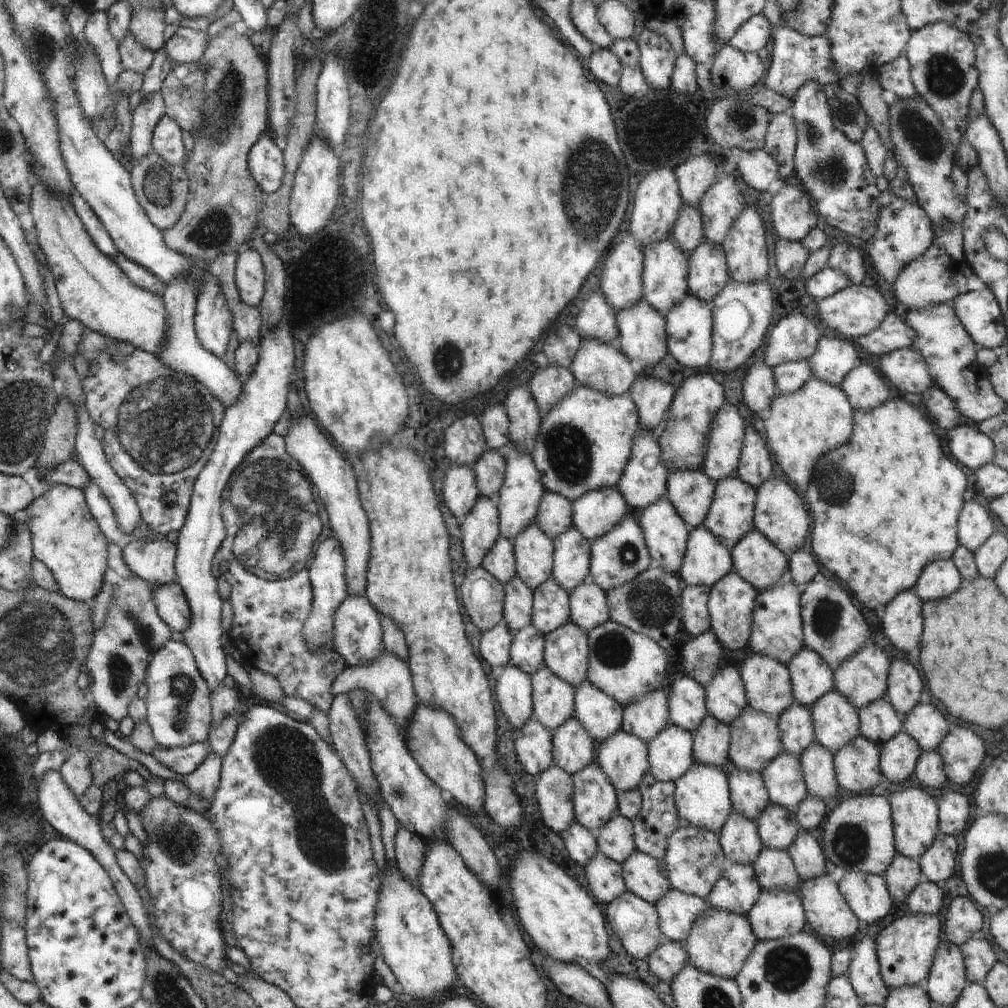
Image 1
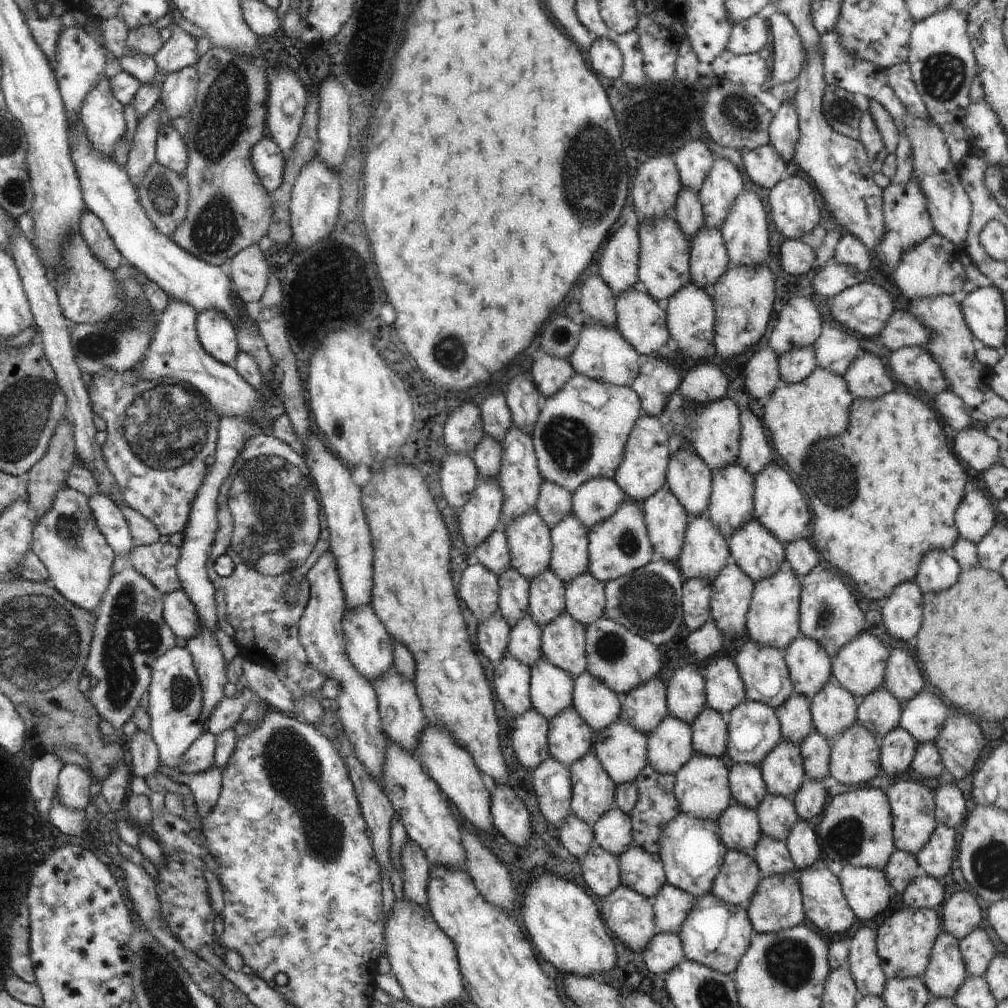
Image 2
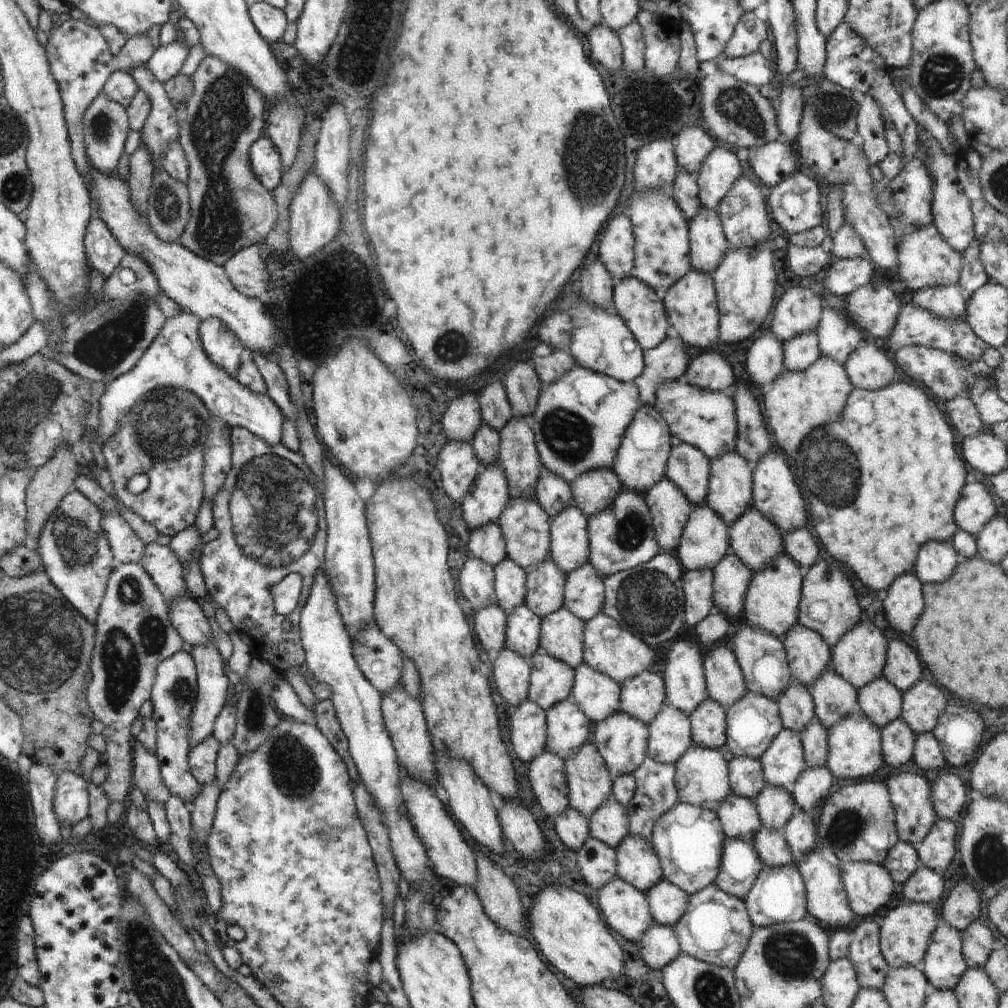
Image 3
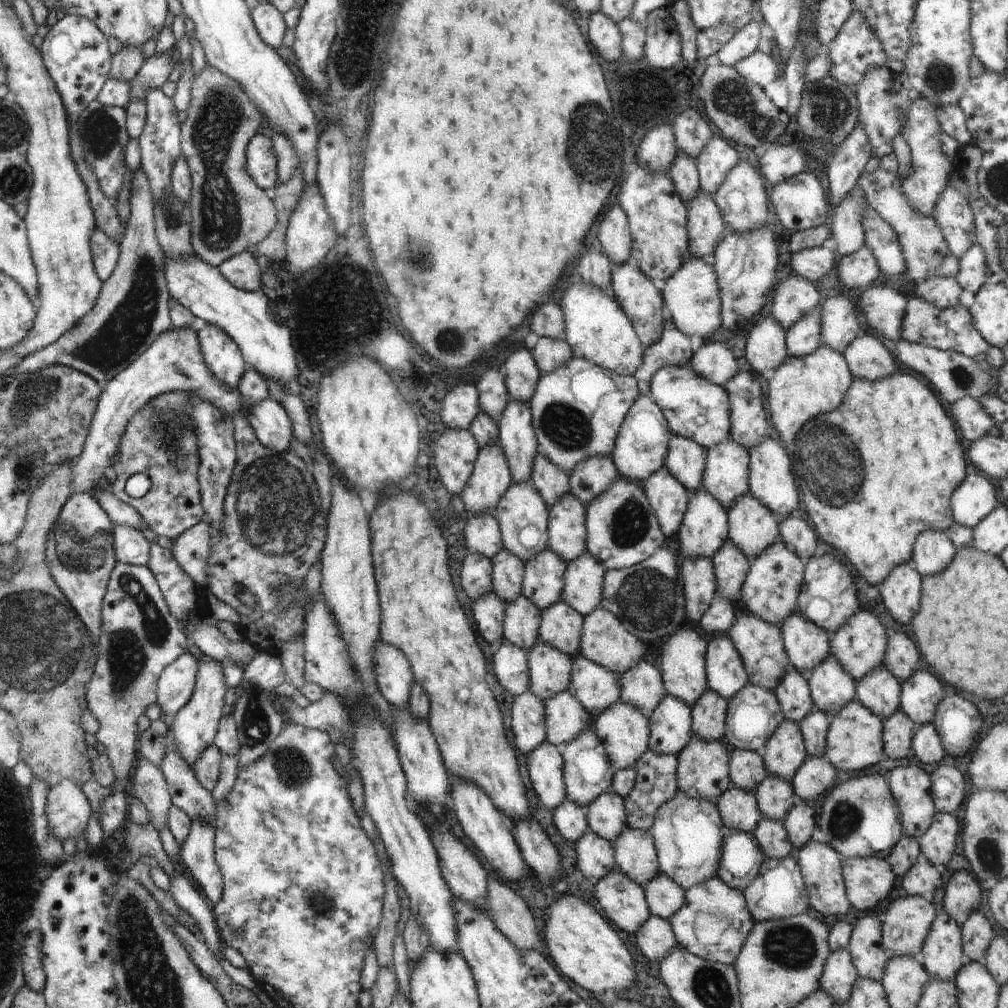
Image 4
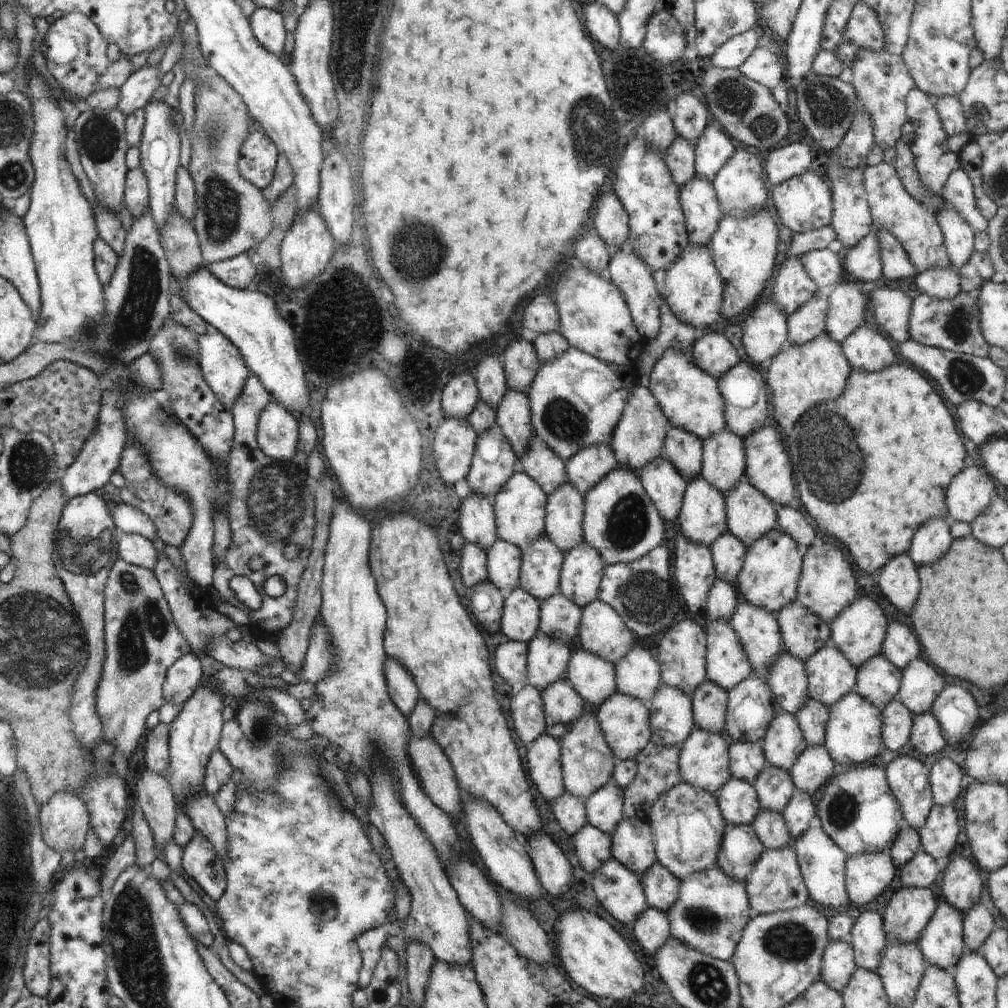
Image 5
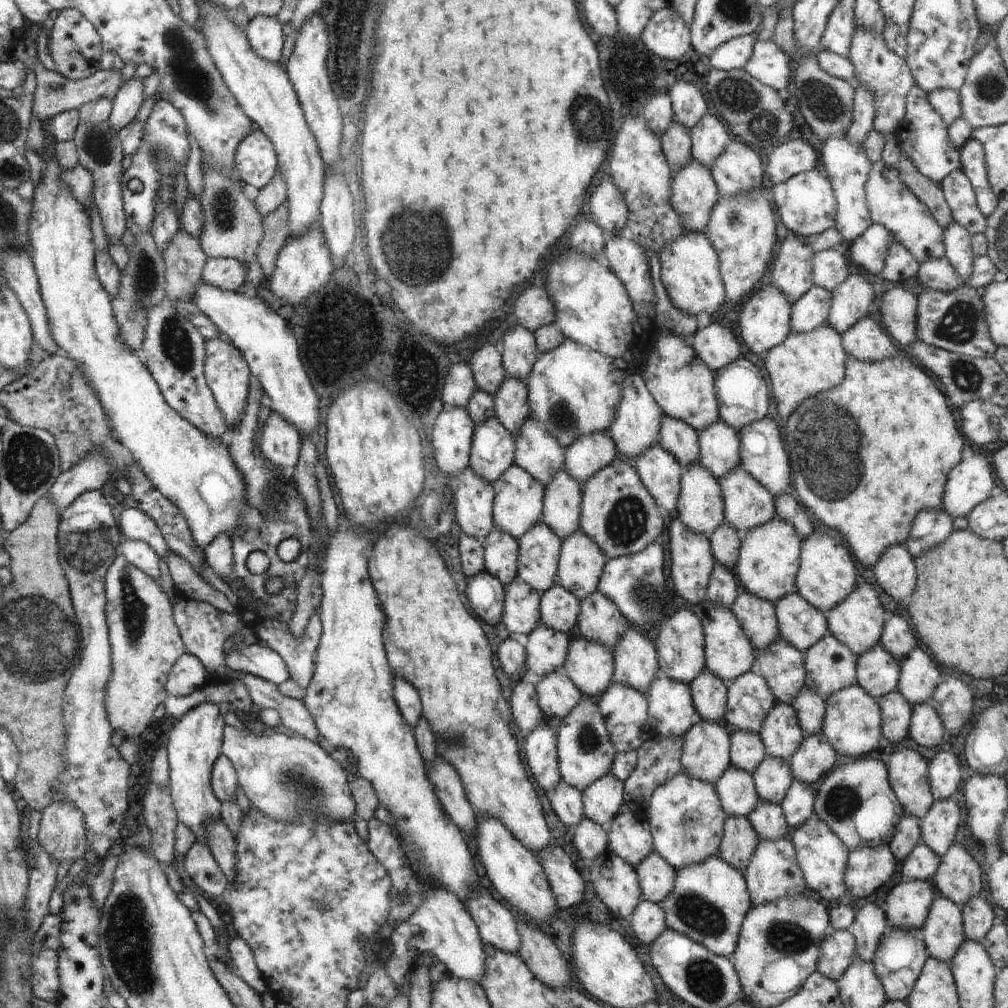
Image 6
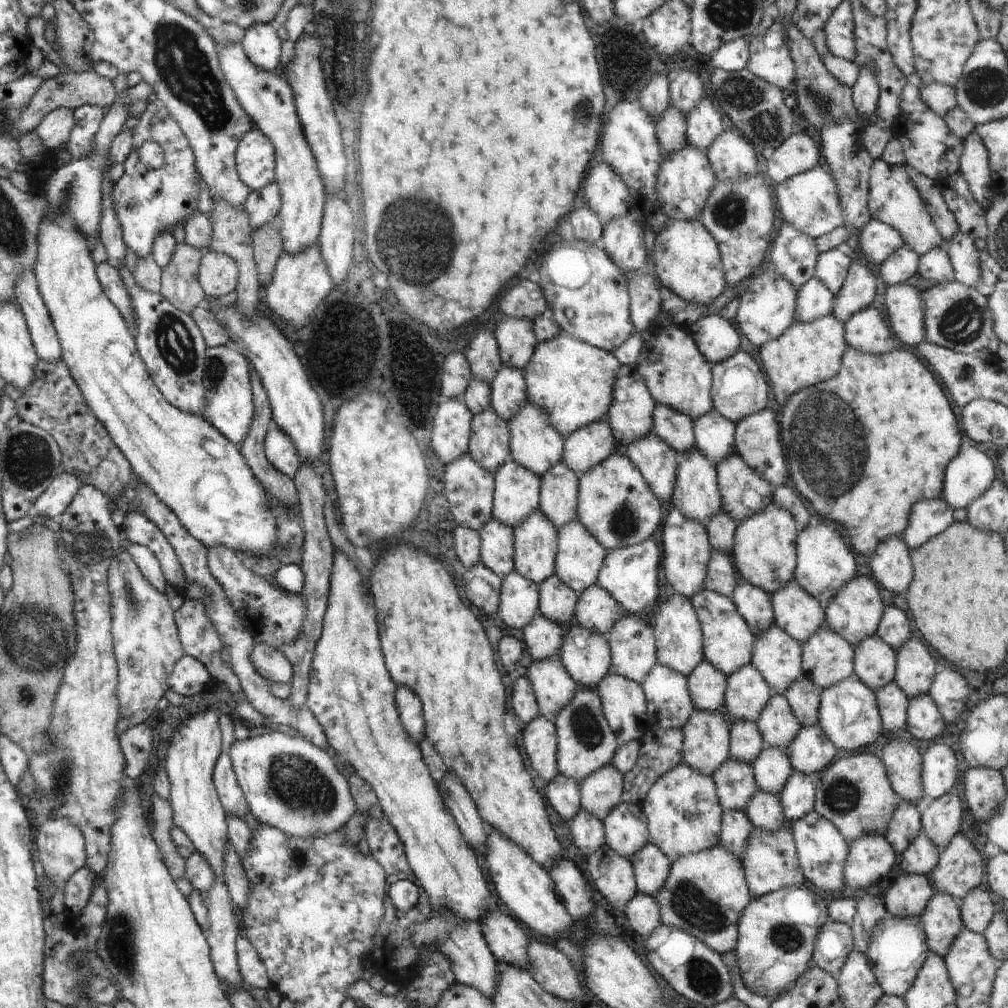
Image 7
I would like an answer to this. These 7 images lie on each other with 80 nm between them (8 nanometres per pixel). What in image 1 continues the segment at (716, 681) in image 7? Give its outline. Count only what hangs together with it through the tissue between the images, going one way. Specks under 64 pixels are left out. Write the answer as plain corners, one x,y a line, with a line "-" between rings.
705,715
701,724
692,732
692,759
695,763
721,770
721,766
728,760
728,727
711,715

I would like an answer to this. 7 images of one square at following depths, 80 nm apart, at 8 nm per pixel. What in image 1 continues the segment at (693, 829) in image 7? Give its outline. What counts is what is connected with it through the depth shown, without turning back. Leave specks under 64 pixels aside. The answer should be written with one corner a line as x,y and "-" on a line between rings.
685,822
667,838
663,864
671,889
702,899
707,898
714,882
727,866
718,843
718,835
697,826
687,825

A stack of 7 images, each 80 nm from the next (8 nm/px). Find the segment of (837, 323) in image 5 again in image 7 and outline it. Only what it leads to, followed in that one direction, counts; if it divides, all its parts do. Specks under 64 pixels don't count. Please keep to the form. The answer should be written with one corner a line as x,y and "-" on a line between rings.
853,259
838,293
832,298
830,314
843,325
857,311
869,307
875,298
875,277
860,259

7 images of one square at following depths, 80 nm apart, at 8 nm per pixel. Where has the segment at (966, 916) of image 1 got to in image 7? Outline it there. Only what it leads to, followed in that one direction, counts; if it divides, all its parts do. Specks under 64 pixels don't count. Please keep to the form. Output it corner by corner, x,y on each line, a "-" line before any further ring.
955,835
949,839
947,846
939,852
937,864
928,874
935,892
951,895
960,901
967,892
975,887
983,887
983,855
975,850
973,843
963,836

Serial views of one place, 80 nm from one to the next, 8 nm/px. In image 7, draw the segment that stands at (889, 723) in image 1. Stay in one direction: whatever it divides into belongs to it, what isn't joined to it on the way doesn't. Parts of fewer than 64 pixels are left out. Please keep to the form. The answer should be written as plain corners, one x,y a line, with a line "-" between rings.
877,636
863,638
853,648
854,677
873,692
893,680
895,653

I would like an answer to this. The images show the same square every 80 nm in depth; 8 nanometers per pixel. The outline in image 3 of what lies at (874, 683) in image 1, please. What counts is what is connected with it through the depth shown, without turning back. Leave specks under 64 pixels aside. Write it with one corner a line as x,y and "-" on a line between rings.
863,618
851,630
842,634
841,638
831,647
829,667
855,690
860,689
881,676
888,638
887,628
879,630
879,626
873,626
869,620

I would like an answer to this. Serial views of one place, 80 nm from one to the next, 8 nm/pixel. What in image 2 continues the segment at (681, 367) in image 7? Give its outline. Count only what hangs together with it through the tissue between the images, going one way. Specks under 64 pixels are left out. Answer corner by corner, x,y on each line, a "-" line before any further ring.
726,396
708,402
706,405
696,405
695,407
685,403
684,400
682,398
681,406
670,415
673,434
677,434
689,444
694,454
703,461
710,472
735,464
740,437
738,419
740,412
735,403

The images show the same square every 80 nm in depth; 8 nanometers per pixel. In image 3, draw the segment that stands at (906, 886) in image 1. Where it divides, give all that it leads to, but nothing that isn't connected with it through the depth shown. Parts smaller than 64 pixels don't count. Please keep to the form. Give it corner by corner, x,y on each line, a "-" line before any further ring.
897,842
888,850
882,865
895,884
903,884
921,864
910,844

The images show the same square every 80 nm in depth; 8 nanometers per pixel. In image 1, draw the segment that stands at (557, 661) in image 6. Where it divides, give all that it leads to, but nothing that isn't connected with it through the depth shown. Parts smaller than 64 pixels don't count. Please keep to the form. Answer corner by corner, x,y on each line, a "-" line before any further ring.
544,664
530,676
532,717
548,731
573,717
574,689

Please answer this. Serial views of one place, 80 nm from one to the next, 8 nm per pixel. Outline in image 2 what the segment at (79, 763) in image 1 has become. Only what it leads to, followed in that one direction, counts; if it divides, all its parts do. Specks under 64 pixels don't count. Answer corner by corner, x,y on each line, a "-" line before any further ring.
62,765
56,784
57,800
70,809
83,811
89,800
90,773
79,765

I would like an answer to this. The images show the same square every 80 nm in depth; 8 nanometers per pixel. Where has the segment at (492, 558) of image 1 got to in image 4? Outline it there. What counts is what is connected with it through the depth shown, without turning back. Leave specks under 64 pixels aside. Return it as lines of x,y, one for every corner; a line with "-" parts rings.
491,512
467,514
463,534
466,551
473,551
489,560
503,548
500,530

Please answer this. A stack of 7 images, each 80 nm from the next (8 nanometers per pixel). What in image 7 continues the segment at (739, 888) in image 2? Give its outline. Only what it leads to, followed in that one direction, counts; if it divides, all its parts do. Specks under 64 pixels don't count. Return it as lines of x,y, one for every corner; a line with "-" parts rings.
723,811
719,844
727,848
739,861
748,843
752,828
752,824
743,811

